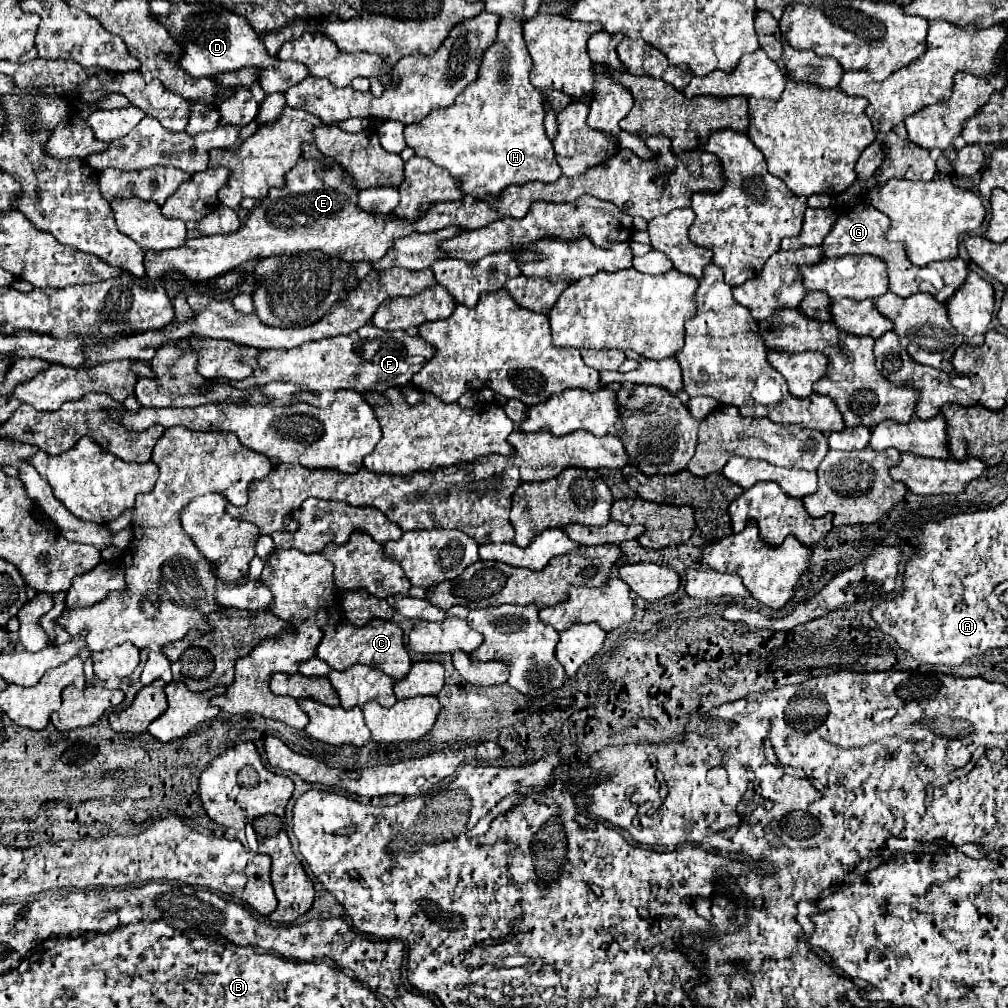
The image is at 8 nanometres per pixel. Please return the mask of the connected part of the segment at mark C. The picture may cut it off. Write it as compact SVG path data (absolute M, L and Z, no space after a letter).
M373 619L365 627L355 627L349 623L323 627L323 641L319 643L319 649L315 649L315 655L337 671L347 669L353 663L363 663L381 669L393 679L403 679L411 669L411 657L403 647L403 631L399 629L397 623L383 619Z

